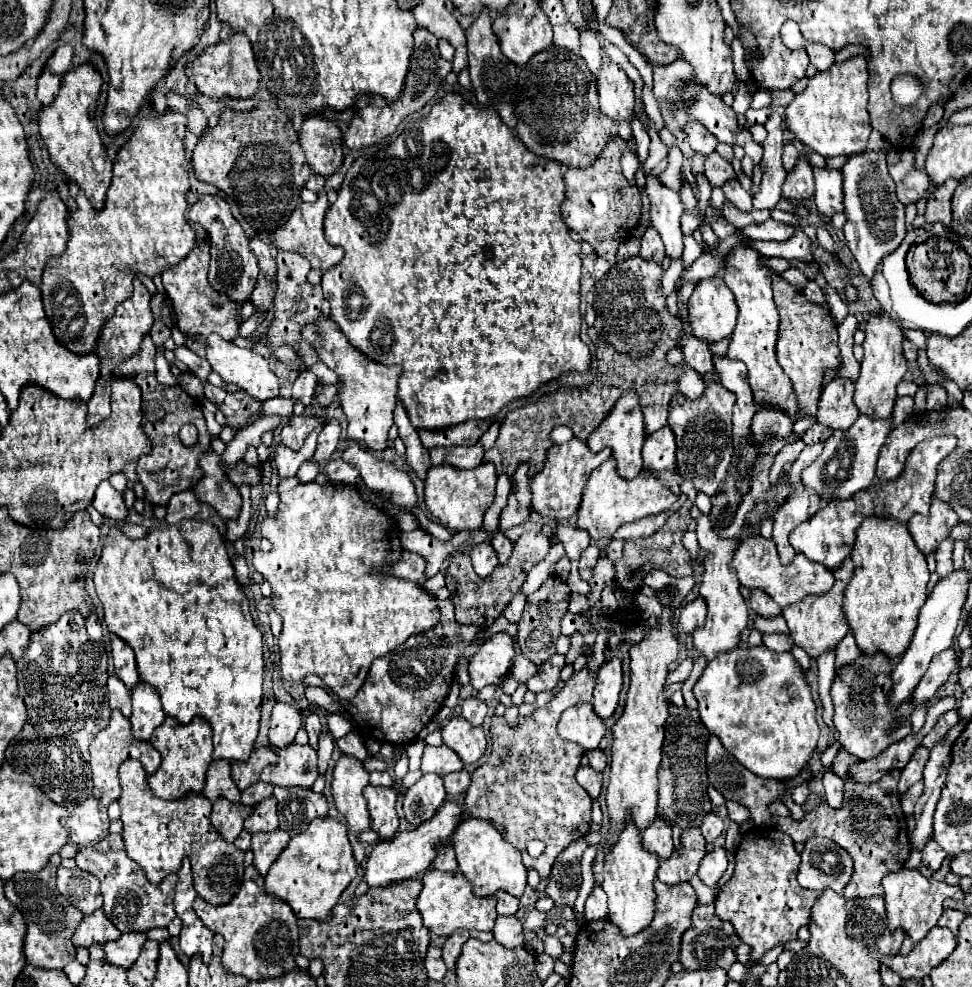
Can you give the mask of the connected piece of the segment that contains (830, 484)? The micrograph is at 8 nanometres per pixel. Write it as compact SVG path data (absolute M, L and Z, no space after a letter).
M863 414L857 418L857 422L849 430L835 430L831 438L825 442L825 450L821 452L821 456L801 474L805 480L805 486L811 486L813 490L817 490L823 502L831 498L849 498L855 492L869 488L875 478L877 454L881 446L887 442L891 432L893 432L893 416L869 418Z

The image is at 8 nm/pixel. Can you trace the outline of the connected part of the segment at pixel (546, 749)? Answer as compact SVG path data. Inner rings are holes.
M587 666L581 670L573 672L573 676L565 682L565 688L543 708L535 708L531 716L519 716L517 726L509 726L503 716L493 716L491 718L491 742L493 742L493 752L485 764L473 770L471 774L471 786L465 794L465 812L473 818L489 818L501 834L521 852L525 868L533 868L539 872L541 880L549 878L551 866L555 858L563 852L567 844L571 844L577 838L583 838L589 832L591 824L591 796L585 792L585 788L579 786L575 780L575 770L581 764L583 748L579 744L561 740L557 736L557 720L567 710L569 706L581 704L581 702L591 702L591 692L595 688L595 672L591 672ZM529 840L541 840L545 842L545 850L539 858L531 858L527 854L527 842Z

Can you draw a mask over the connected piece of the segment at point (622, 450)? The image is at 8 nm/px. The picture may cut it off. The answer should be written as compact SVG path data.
M625 392L617 402L615 406L611 408L613 412L609 412L609 416L603 418L603 422L591 432L591 436L587 438L587 444L593 452L599 452L601 448L609 446L613 450L613 458L617 460L617 470L621 476L625 478L635 478L641 468L643 468L643 462L641 462L641 446L645 442L645 416L643 416L643 410L641 410L641 404L639 404L639 396L637 392Z

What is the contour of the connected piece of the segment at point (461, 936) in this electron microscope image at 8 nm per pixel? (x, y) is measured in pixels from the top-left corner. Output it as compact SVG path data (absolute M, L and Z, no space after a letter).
M457 930L457 932L453 932L445 940L445 944L443 944L443 960L445 960L445 964L449 968L455 968L455 960L457 960L457 956L461 952L461 946L463 946L463 942L467 938L469 938L469 932L467 930Z

